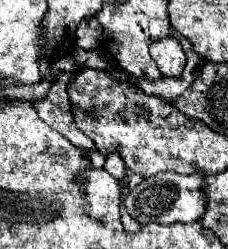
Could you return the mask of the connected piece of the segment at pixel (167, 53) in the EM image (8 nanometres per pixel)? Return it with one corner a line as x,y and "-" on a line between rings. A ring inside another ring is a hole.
173,36
153,42
149,52
163,76
179,78
183,74
183,68
187,64
187,56
185,56
181,44

